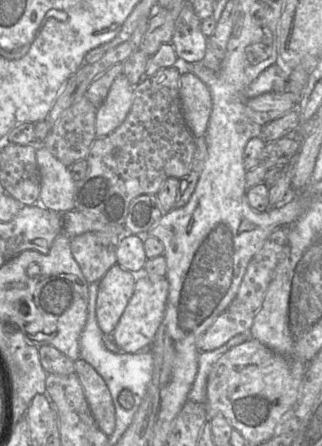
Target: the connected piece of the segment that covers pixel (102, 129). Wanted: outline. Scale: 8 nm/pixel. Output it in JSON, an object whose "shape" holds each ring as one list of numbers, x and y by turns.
{"shape":[[123,73,113,81,106,99,96,111,97,138,108,136,124,122,132,107,134,87]]}

